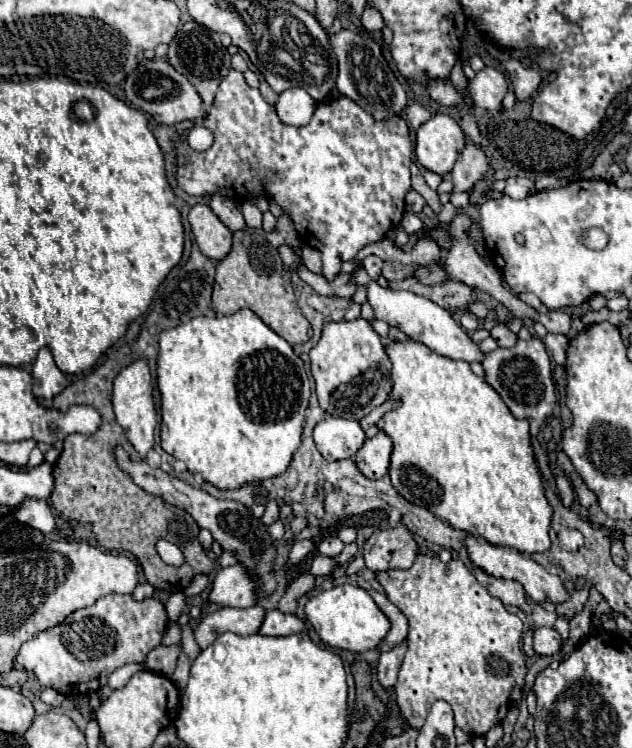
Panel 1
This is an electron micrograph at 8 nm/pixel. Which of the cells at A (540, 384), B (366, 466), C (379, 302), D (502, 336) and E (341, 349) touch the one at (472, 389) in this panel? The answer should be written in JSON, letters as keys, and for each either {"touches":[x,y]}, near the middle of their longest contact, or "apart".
{"A":{"touches":[507,406]},"B":{"touches":[392,448]},"C":{"touches":[438,352]},"D":"apart","E":{"touches":[391,368]}}

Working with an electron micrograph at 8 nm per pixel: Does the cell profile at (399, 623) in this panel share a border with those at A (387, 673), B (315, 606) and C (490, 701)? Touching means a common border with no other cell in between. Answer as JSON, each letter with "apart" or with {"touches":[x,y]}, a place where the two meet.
{"A":{"touches":[393,647]},"B":{"touches":[383,614]},"C":{"touches":[400,611]}}

